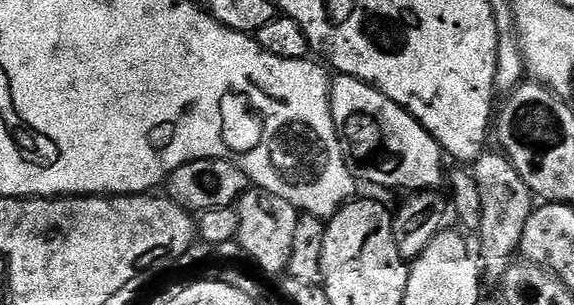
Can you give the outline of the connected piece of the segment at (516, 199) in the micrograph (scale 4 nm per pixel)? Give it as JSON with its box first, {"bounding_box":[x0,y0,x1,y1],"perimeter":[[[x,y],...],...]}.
{"bounding_box":[473,152,533,280],"perimeter":[[[484,152],[475,159],[473,173],[477,192],[481,192],[481,224],[477,231],[479,237],[479,258],[481,270],[494,280],[508,273],[525,232],[525,224],[533,209],[533,195],[530,188],[517,176],[513,164],[502,153]]]}

